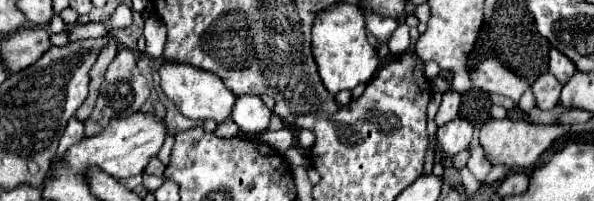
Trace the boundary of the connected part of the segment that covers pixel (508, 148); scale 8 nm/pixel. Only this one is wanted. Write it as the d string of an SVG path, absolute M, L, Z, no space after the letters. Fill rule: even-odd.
M490 120L480 128L480 144L484 146L484 152L488 154L488 160L492 164L502 164L514 170L520 168L532 168L542 152L548 150L548 146L564 136L570 130L570 126L558 126L558 124L532 124L528 120Z

